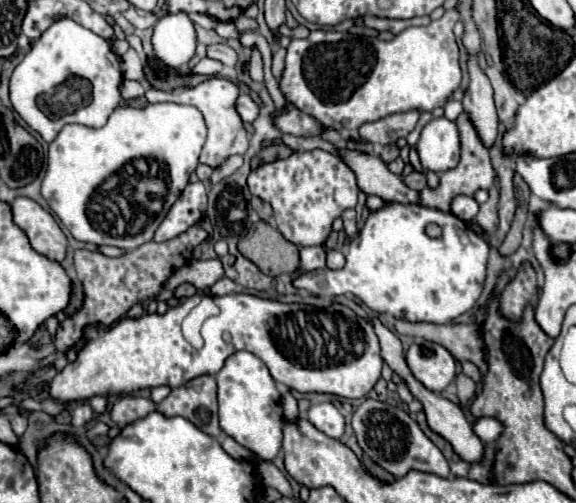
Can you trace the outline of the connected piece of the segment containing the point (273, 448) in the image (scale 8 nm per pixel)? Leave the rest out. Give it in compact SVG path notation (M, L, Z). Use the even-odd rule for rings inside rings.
M234 352L226 358L218 380L220 428L238 444L252 450L260 460L274 460L282 448L282 400L266 364L250 352Z

